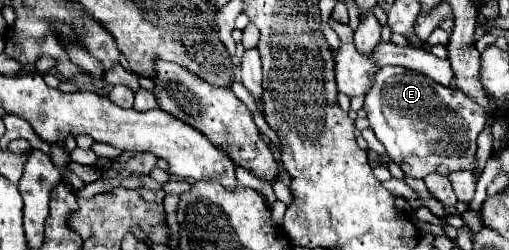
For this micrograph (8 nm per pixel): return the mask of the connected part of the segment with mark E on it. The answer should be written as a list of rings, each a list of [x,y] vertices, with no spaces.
[[[386,65],[376,73],[376,81],[364,101],[364,111],[368,113],[368,121],[370,121],[370,127],[376,135],[376,139],[384,145],[386,153],[392,157],[392,161],[396,165],[402,167],[402,171],[406,175],[426,177],[430,173],[440,173],[440,175],[448,177],[448,181],[452,183],[452,189],[454,189],[458,201],[462,201],[462,203],[472,201],[474,189],[476,189],[476,175],[474,175],[476,139],[486,125],[486,115],[480,109],[480,105],[476,105],[460,89],[456,91],[452,87],[438,85],[436,81],[430,81],[430,77],[426,77],[422,73],[414,73],[410,69]]]

